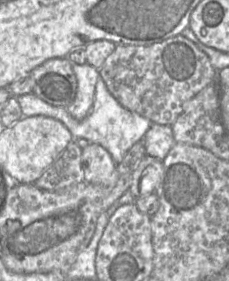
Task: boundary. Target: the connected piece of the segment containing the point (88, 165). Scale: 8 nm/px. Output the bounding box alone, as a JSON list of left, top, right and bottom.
[81,142,117,186]

